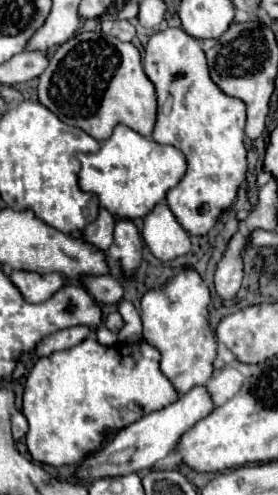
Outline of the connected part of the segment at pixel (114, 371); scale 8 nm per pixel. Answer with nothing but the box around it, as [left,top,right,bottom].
[22,337,178,465]

